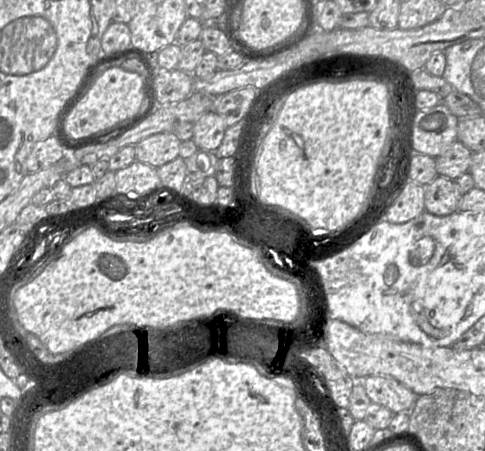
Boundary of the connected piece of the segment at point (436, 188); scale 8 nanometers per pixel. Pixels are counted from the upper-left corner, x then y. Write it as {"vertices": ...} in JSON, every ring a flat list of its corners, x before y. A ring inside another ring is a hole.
{"vertices":[[438,175,425,187,425,211,447,216,458,211,463,194,454,180]]}

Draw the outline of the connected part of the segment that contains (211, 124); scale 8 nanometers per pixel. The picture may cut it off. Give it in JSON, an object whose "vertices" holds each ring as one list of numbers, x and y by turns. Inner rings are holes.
{"vertices":[[210,110,194,122,192,140,198,149,215,151,220,146,227,128,223,118]]}

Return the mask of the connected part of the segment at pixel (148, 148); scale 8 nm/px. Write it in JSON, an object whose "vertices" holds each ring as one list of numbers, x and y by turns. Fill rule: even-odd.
{"vertices":[[174,132,150,135,135,145,136,160,159,168,179,156,180,143]]}

